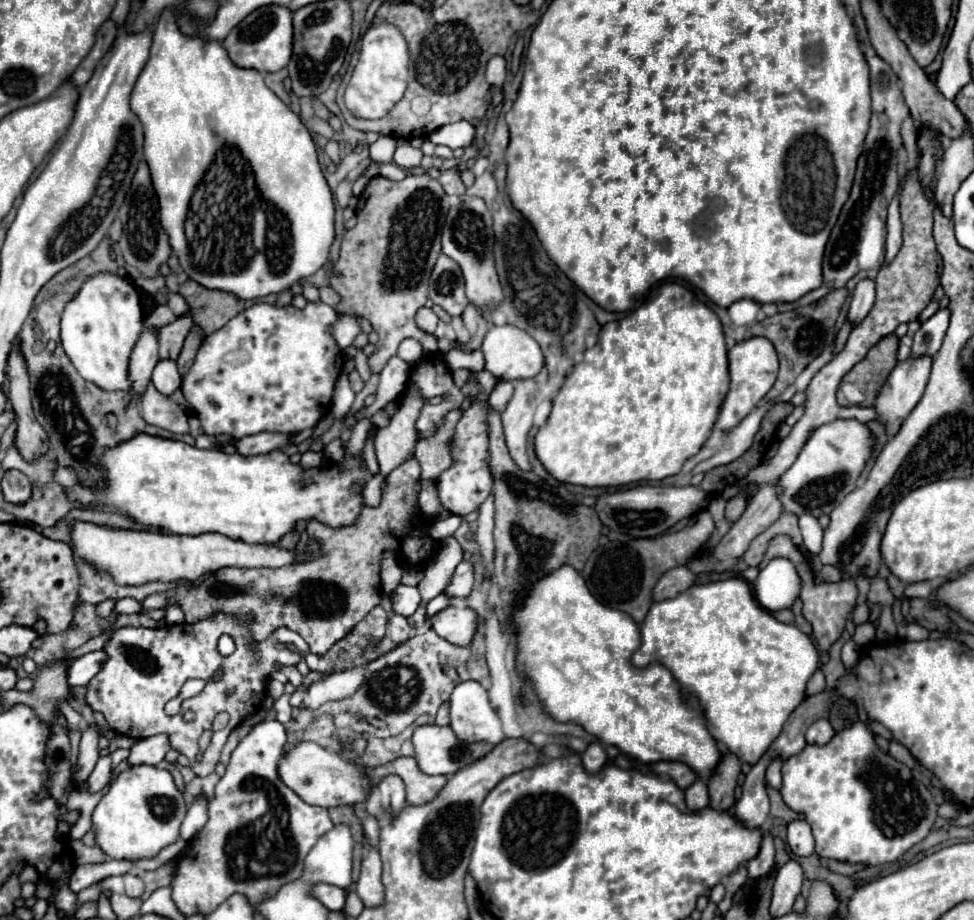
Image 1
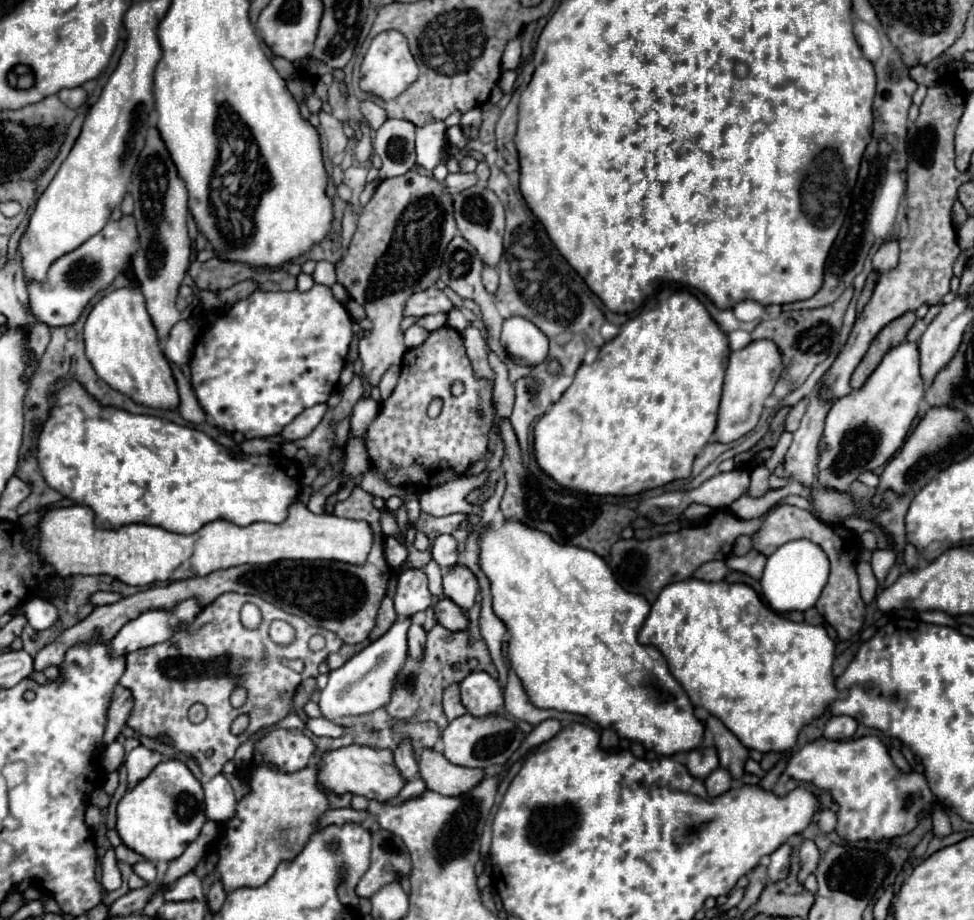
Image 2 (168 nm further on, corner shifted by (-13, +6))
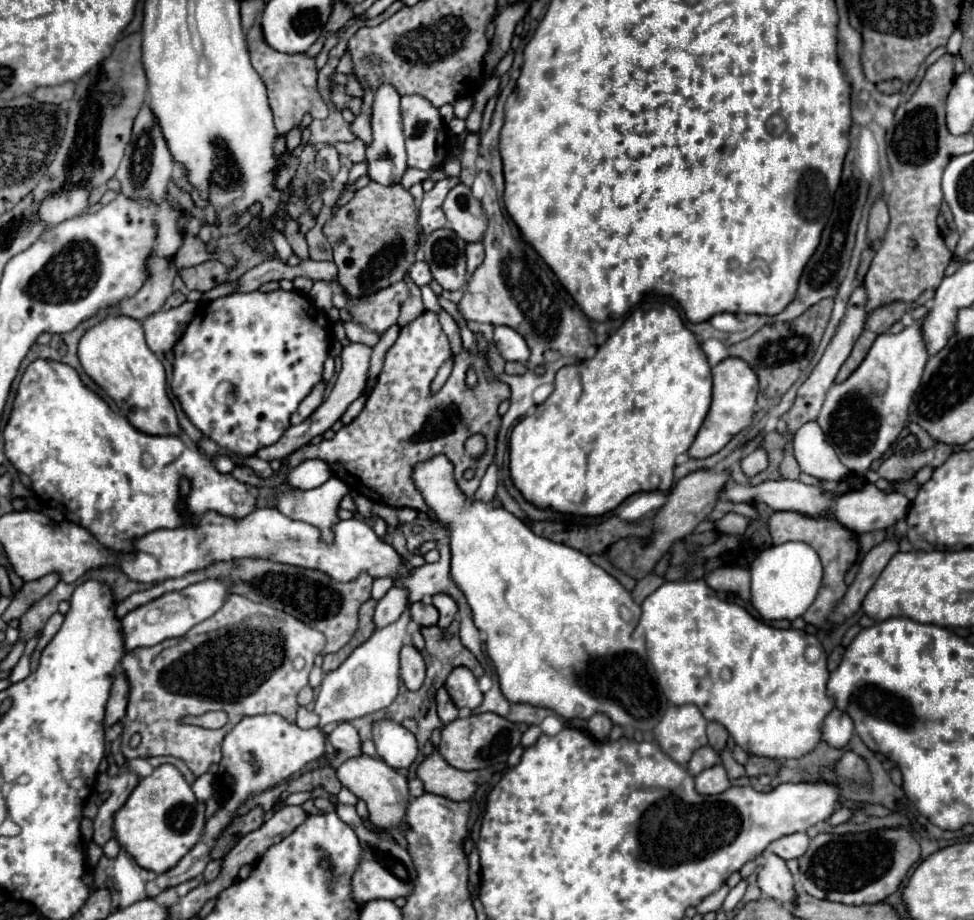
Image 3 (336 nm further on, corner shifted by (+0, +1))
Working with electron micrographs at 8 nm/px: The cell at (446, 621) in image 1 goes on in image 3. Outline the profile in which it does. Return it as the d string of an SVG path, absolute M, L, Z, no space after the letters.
M422 601L410 605L410 615L412 615L412 621L416 621L420 627L436 625L436 621L438 621L438 611L436 611L436 607L434 607L434 605L426 605L426 603L422 603Z

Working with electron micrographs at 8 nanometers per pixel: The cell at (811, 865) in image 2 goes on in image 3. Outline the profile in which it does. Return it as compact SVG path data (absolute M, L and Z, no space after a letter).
M794 833L794 835L784 835L782 839L776 839L774 843L768 845L768 849L782 859L798 859L806 853L808 843L810 839L806 833Z

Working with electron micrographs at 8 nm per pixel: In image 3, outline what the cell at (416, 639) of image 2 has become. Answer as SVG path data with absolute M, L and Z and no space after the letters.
M404 647L400 653L400 675L410 691L418 691L424 683L426 667L418 649Z

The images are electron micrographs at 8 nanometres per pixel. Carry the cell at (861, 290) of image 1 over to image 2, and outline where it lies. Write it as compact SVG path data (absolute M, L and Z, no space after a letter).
M897 240L885 242L873 256L873 270L877 274L887 274L887 272L895 270L897 260L899 260L899 242Z

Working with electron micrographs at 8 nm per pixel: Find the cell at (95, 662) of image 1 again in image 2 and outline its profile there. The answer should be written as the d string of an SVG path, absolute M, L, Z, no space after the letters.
M185 600L175 610L149 610L139 618L127 622L119 634L109 642L109 652L113 658L125 656L145 646L153 646L171 638L175 626L183 626L193 622L193 618L201 612L195 600Z

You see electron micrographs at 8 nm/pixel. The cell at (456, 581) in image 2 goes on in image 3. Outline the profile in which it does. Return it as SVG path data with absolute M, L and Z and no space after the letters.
M442 593L440 595L434 595L434 607L440 613L440 619L438 619L436 625L438 627L448 627L452 623L452 619L454 619L456 611L458 611L454 599L450 599L448 595L442 595Z

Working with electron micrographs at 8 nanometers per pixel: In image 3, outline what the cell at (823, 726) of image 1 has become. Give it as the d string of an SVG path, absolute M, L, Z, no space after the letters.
M830 711L830 715L824 719L824 725L822 725L822 739L836 747L836 749L842 749L848 745L850 737L854 733L854 723L850 719L850 715L846 715L844 711Z

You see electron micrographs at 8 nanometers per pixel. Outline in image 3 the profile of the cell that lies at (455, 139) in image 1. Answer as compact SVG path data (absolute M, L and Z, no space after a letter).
M462 97L462 99L456 99L454 103L454 113L458 119L466 119L468 113L472 109L472 99L470 97Z

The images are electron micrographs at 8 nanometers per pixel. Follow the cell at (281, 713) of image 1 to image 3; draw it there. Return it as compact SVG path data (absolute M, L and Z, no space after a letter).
M340 723L330 735L328 741L332 743L332 747L336 749L334 759L330 761L330 767L336 769L340 767L346 759L350 757L358 757L362 755L362 741L358 737L358 731L350 725L350 723Z

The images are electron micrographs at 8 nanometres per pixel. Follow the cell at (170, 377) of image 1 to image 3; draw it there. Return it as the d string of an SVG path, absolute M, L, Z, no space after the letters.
M182 303L180 307L174 309L160 309L152 315L148 315L146 319L142 319L142 327L146 333L146 343L148 347L162 357L166 351L170 351L176 341L182 337L186 325L192 321L194 313L196 313L198 303Z

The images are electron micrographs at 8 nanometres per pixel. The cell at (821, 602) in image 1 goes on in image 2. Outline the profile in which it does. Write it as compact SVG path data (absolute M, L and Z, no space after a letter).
M781 506L777 510L773 510L773 514L767 516L765 524L761 526L761 530L751 536L753 540L753 548L763 552L765 556L771 556L779 546L783 546L785 542L791 540L811 540L813 544L821 546L823 552L827 554L829 562L831 562L831 572L829 572L829 582L825 584L815 608L819 610L819 614L837 630L839 640L849 640L853 634L859 632L859 628L863 626L863 616L865 616L865 604L859 596L859 580L857 580L857 554L861 550L861 542L859 536L853 534L851 530L847 530L845 526L835 526L835 524L823 524L817 518L813 518L809 512L793 508L793 506Z

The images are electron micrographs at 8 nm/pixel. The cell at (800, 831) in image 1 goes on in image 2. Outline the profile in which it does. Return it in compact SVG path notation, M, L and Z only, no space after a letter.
M823 810L823 812L819 812L819 814L815 816L815 822L817 822L817 826L819 826L819 830L821 830L823 834L829 834L829 832L835 830L837 816L835 816L833 810Z

